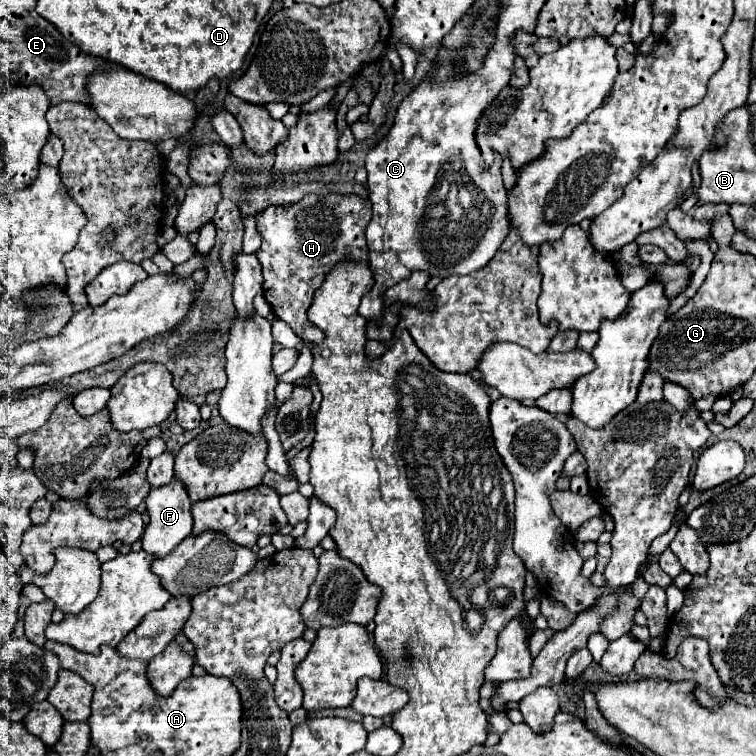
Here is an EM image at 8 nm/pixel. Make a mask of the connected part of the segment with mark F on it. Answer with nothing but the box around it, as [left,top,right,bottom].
[141,477,193,557]

